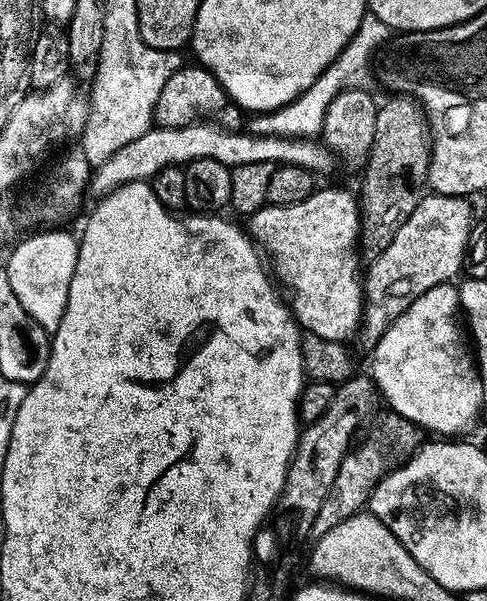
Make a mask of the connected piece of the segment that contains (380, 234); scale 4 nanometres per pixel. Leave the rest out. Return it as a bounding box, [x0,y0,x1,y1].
[357,94,432,258]

